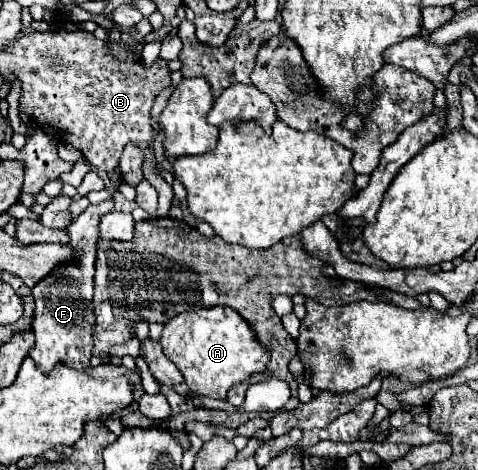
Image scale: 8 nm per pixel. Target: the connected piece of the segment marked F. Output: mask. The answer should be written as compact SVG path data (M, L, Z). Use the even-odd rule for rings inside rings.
M111 201L99 205L89 205L73 223L67 227L69 245L77 251L79 259L69 261L67 265L55 267L51 275L43 277L31 291L35 297L35 315L33 315L33 335L35 345L31 357L41 371L51 371L57 361L63 361L71 367L85 369L93 357L93 333L95 333L95 313L93 313L93 275L95 275L95 247L99 239L99 219L113 211Z

